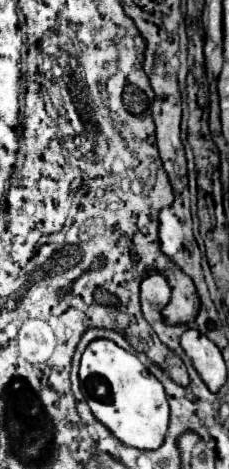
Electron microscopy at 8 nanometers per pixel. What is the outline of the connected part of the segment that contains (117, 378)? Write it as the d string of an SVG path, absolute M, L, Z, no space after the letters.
M107 338L93 340L93 342L89 342L89 346L83 352L79 378L81 378L81 390L87 398L91 412L95 414L95 418L99 422L103 422L123 444L139 448L139 450L155 450L163 444L167 424L169 424L167 396L165 396L161 382L139 362L139 358L135 354L119 348L113 340L107 340Z

